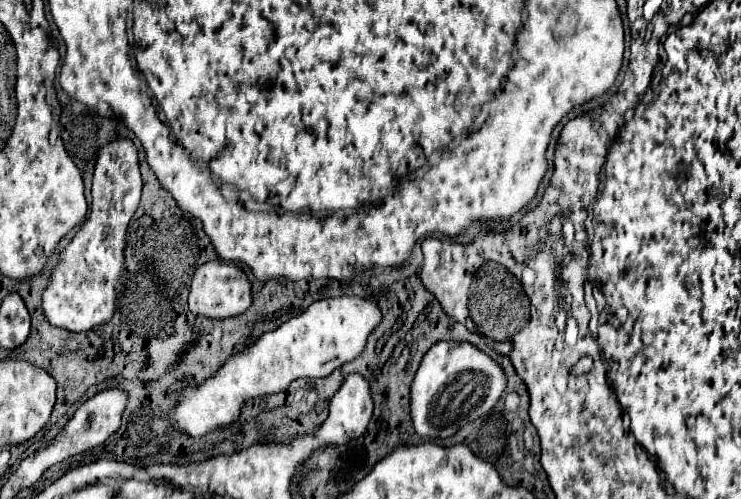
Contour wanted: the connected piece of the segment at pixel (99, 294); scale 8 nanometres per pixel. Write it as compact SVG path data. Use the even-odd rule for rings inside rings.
M114 140L104 150L94 170L92 204L86 222L72 242L58 256L50 286L42 292L42 308L48 322L68 332L88 332L116 314L116 284L124 274L124 250L128 224L138 210L142 178L138 170L138 150L130 140Z

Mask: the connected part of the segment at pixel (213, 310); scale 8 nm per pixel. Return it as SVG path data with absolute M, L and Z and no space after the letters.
M214 260L214 262L206 262L196 270L190 286L190 296L188 296L188 308L194 316L206 316L218 320L232 318L242 314L250 306L250 302L252 302L250 282L246 280L246 274L238 266L222 260Z

